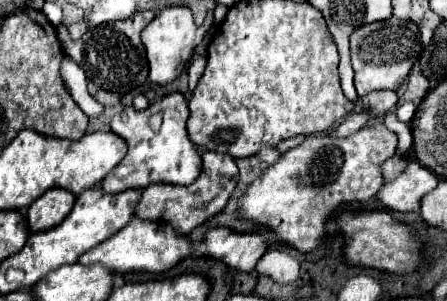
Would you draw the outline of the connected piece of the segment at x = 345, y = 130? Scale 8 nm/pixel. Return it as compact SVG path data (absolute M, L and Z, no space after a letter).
M360 112L360 114L350 114L340 126L338 126L338 130L334 132L334 136L350 136L350 134L354 134L354 132L358 132L368 120L370 120L372 116L368 114L368 112Z

